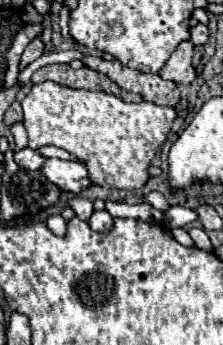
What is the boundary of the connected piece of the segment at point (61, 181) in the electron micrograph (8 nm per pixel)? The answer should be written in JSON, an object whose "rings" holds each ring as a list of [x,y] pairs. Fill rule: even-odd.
{"rings":[[[47,158],[43,162],[41,172],[49,182],[53,182],[59,190],[69,190],[73,194],[79,194],[83,188],[87,188],[89,176],[83,164],[75,160],[59,160],[59,158]]]}

